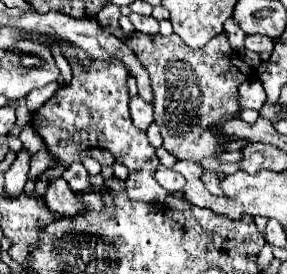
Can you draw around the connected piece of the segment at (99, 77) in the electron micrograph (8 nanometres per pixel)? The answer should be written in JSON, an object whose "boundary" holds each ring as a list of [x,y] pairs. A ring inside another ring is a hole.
{"boundary":[[[63,42],[61,54],[71,62],[73,80],[71,84],[57,90],[57,94],[37,112],[33,112],[33,128],[41,134],[47,144],[47,150],[65,166],[77,162],[77,154],[87,148],[105,148],[113,152],[117,160],[121,160],[127,170],[127,192],[133,200],[141,202],[163,202],[167,192],[157,184],[153,172],[159,166],[159,158],[155,148],[149,144],[147,134],[133,126],[129,116],[129,94],[127,94],[127,68],[121,62],[105,62],[93,60],[91,68],[85,68],[69,44]]]}

